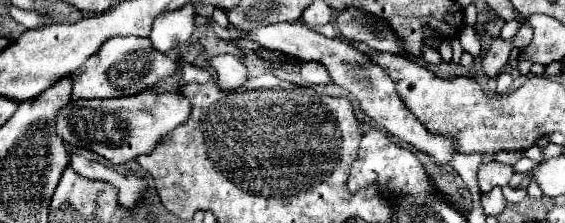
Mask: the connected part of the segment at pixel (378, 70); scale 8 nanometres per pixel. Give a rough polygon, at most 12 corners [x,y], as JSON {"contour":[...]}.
{"contour":[[300,22],[252,32],[260,48],[316,60],[364,116],[450,164],[452,138],[430,132],[382,66]]}

